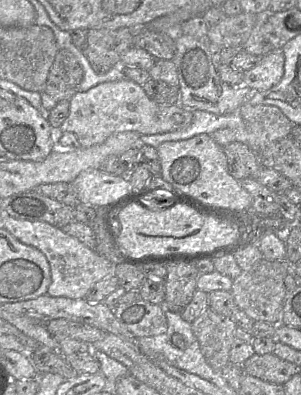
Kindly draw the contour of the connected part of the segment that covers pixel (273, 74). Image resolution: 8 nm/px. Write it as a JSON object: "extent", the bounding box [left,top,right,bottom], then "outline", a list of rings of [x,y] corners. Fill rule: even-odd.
{"extent":[243,50,285,91],"outline":[[[272,50],[252,69],[244,72],[243,85],[252,91],[265,91],[277,85],[284,75],[285,57],[281,50]]]}

